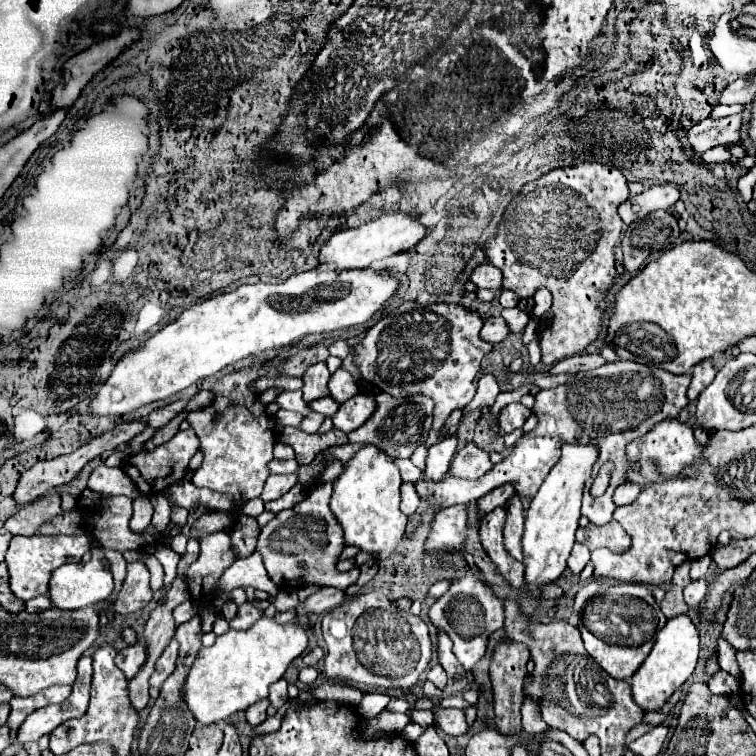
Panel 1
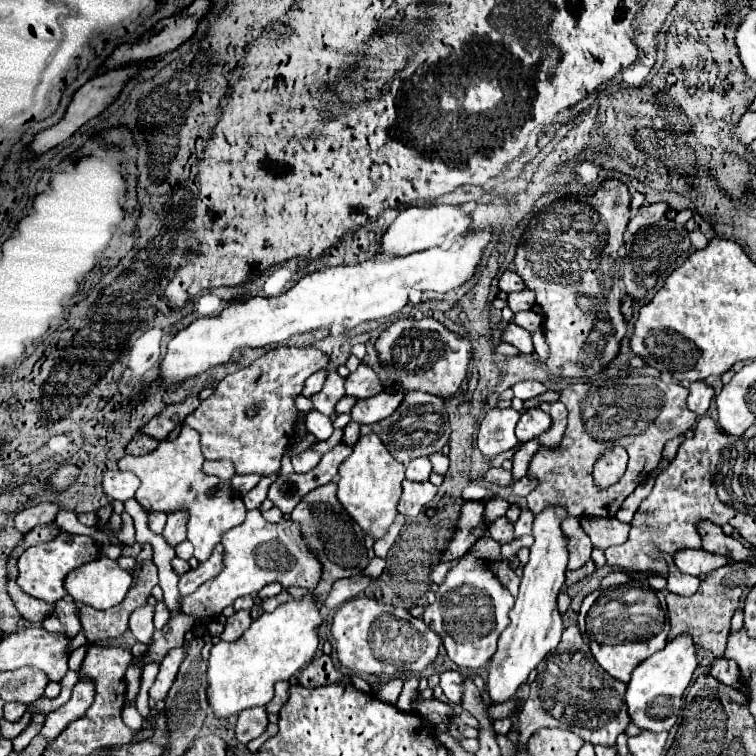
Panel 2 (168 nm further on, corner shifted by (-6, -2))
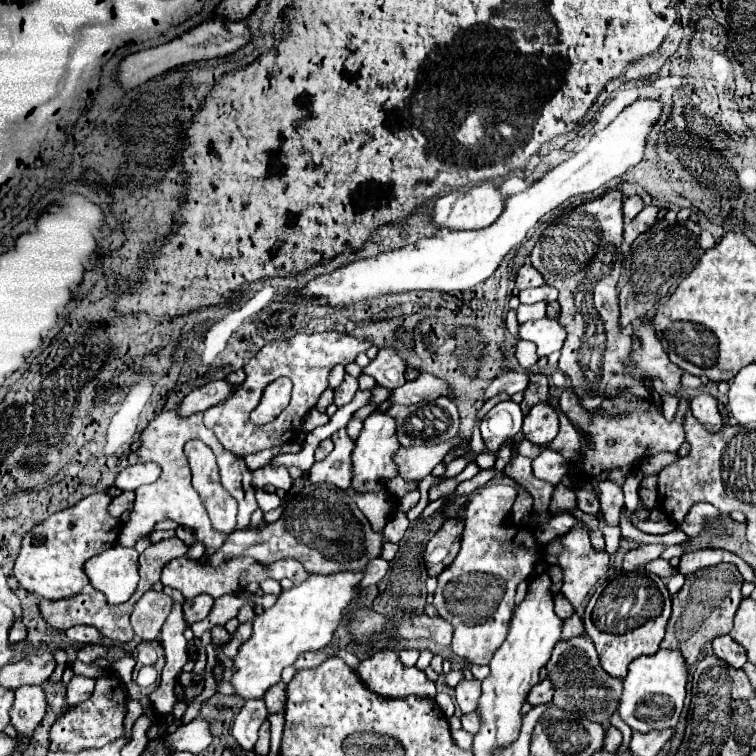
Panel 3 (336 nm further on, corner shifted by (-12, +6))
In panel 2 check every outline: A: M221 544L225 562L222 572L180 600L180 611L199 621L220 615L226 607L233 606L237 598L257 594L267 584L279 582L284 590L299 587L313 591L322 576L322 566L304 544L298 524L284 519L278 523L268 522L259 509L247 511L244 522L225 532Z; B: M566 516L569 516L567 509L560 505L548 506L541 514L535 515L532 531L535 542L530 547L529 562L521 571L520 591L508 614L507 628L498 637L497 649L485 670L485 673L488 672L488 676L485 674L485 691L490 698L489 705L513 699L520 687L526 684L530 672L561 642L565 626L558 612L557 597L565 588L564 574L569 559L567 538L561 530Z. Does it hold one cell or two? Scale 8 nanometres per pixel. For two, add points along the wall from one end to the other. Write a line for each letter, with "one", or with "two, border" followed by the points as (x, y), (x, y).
A: one
B: one

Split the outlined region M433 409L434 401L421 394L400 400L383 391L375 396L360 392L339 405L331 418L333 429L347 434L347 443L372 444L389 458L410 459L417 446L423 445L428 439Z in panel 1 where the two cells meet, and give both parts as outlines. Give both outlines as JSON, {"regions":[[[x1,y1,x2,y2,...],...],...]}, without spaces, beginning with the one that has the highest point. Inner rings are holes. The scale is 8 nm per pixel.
{"regions":[[[383,391,374,397,376,404,374,413,363,426,347,434,347,443,372,444,389,458,410,459,417,446,423,445,428,439,432,427,434,401,421,394,414,394,400,400]],[[360,392,339,405,338,410,331,416,333,429,340,430,344,434,352,433,368,421,374,409,376,409,375,397]]]}

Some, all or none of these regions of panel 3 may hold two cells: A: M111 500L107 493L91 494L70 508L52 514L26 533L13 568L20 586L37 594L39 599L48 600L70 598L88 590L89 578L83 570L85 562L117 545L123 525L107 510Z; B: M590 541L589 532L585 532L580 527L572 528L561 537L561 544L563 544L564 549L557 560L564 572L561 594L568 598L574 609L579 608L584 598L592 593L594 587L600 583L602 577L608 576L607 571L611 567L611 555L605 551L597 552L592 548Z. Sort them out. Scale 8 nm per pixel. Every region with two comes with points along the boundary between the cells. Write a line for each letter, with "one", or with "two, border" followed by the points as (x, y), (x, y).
A: one
B: one

